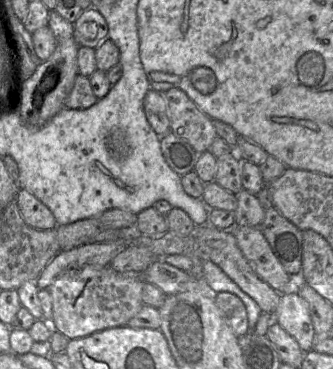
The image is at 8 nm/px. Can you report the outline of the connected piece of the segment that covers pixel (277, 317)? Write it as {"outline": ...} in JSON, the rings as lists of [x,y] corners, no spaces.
{"outline":[[[295,291],[280,295],[274,313],[274,322],[286,330],[299,344],[303,352],[313,349],[316,333],[307,302]]]}

